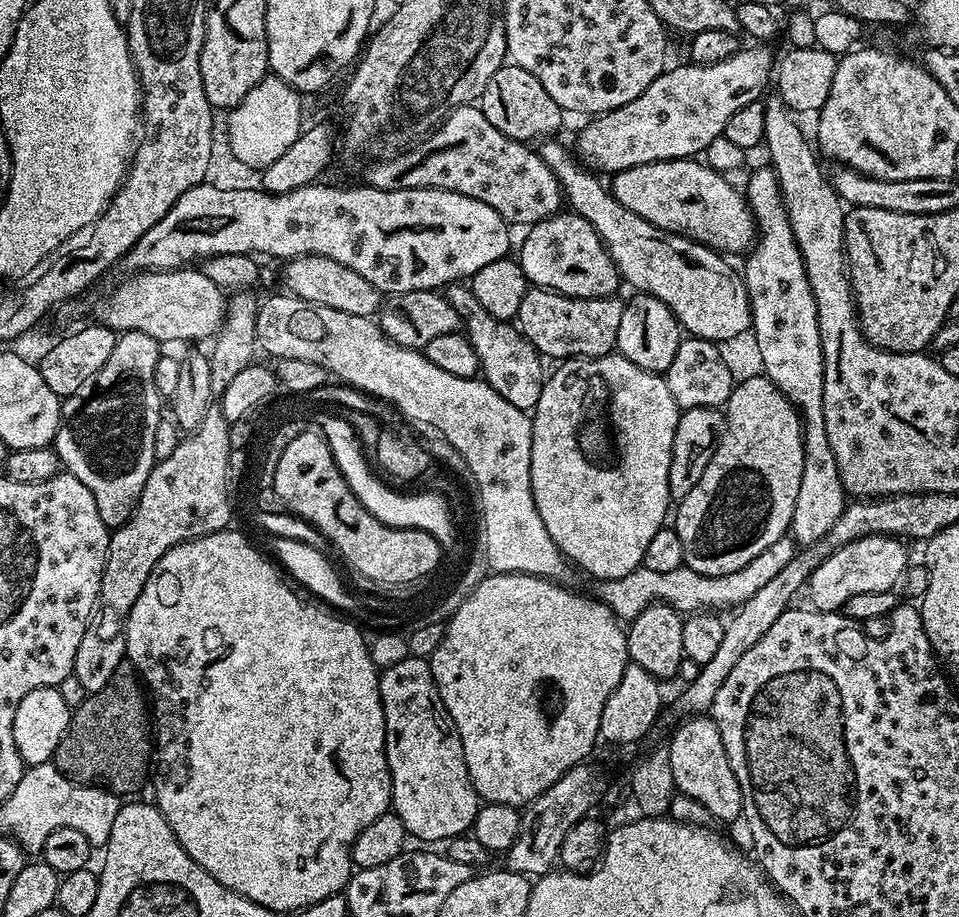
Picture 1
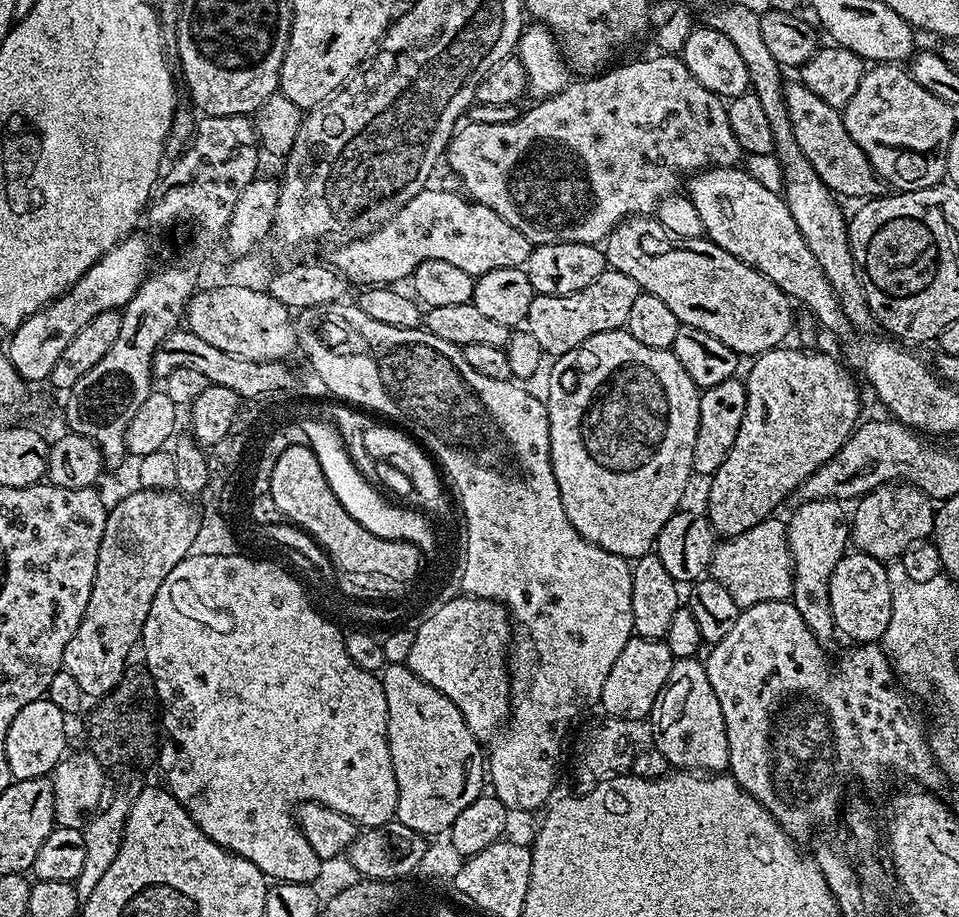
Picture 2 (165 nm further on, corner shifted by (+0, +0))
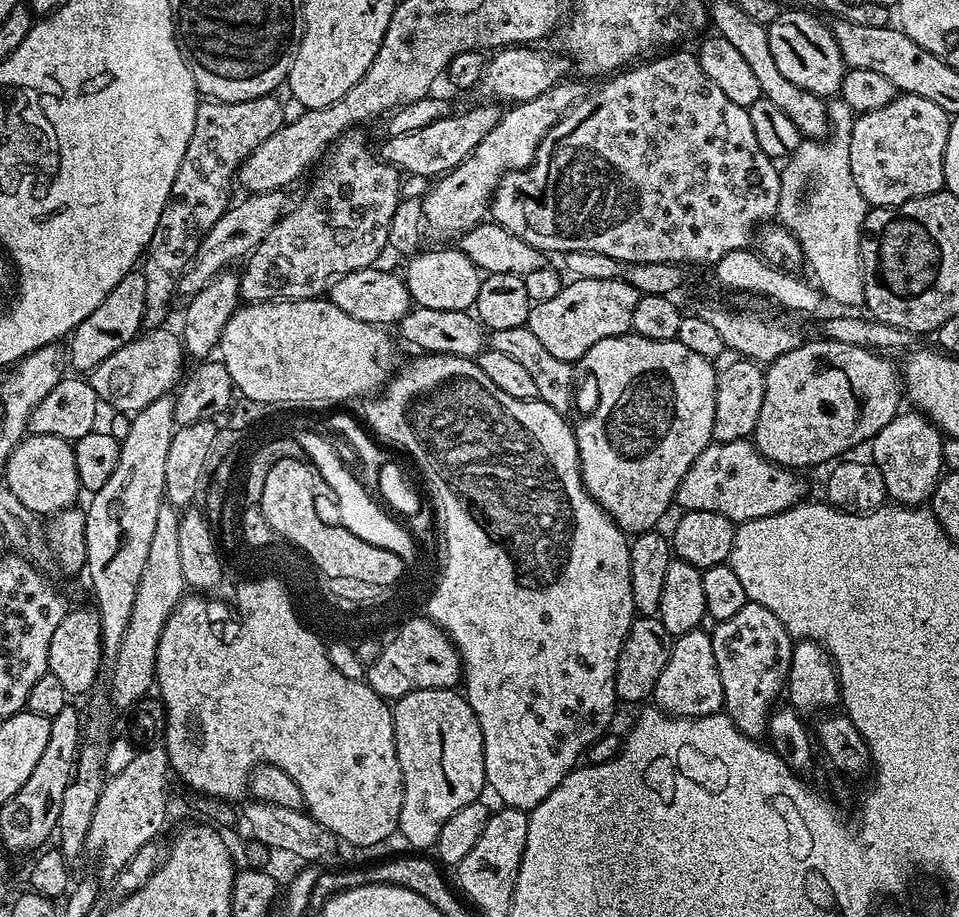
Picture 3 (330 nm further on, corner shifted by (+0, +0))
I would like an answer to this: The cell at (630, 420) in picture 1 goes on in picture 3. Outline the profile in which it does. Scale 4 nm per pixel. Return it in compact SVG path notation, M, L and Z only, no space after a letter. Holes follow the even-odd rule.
M635 334L594 342L586 350L582 364L596 379L596 405L589 416L574 424L586 490L625 534L651 532L667 514L668 507L673 507L678 486L686 478L686 470L690 470L694 458L713 443L717 369L713 361L694 354L678 339L651 340Z

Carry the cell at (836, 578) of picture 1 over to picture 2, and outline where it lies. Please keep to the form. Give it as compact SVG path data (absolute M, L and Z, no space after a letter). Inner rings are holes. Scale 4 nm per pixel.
M903 482L884 484L868 492L855 501L854 508L856 513L853 516L851 513L850 516L851 543L859 551L883 562L892 562L900 558L906 546L913 541L929 539L936 521L933 501L914 486Z

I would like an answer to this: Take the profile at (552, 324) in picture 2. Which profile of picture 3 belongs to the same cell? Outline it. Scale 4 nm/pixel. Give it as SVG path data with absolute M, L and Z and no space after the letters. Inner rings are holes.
M573 279L568 283L561 287L558 294L554 294L554 298L546 298L533 303L532 311L528 313L527 328L538 337L538 342L542 342L542 346L546 346L546 350L550 350L550 354L554 354L554 358L580 362L583 361L586 350L590 350L590 346L594 346L594 342L602 342L602 338L614 338L632 332L634 306L638 306L642 293L634 286L630 286L627 279Z

